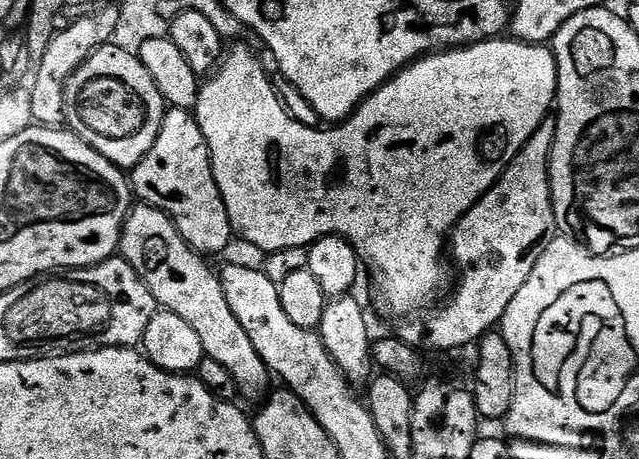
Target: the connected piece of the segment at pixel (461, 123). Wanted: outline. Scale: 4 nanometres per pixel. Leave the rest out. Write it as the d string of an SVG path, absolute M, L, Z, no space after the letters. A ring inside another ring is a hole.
M498 37L482 43L473 43L469 47L430 53L418 59L416 63L410 63L393 78L388 79L379 90L373 92L340 125L332 129L318 129L299 125L299 121L289 116L281 103L274 80L272 78L269 80L269 75L261 68L260 61L247 48L237 47L230 55L228 52L216 70L201 83L195 114L199 121L199 129L203 129L203 137L209 146L213 176L219 185L223 205L227 205L227 217L240 238L270 253L284 247L308 247L316 239L338 235L353 246L358 260L364 266L365 263L369 266L369 271L373 274L373 283L377 286L386 309L394 311L397 315L413 315L416 311L424 312L432 308L442 298L441 290L445 287L445 263L447 267L447 236L452 232L453 226L497 184L497 179L507 169L509 162L520 153L523 145L527 145L531 133L539 129L543 120L550 118L556 98L557 58L552 50L545 45L522 43L520 39L512 37Z

